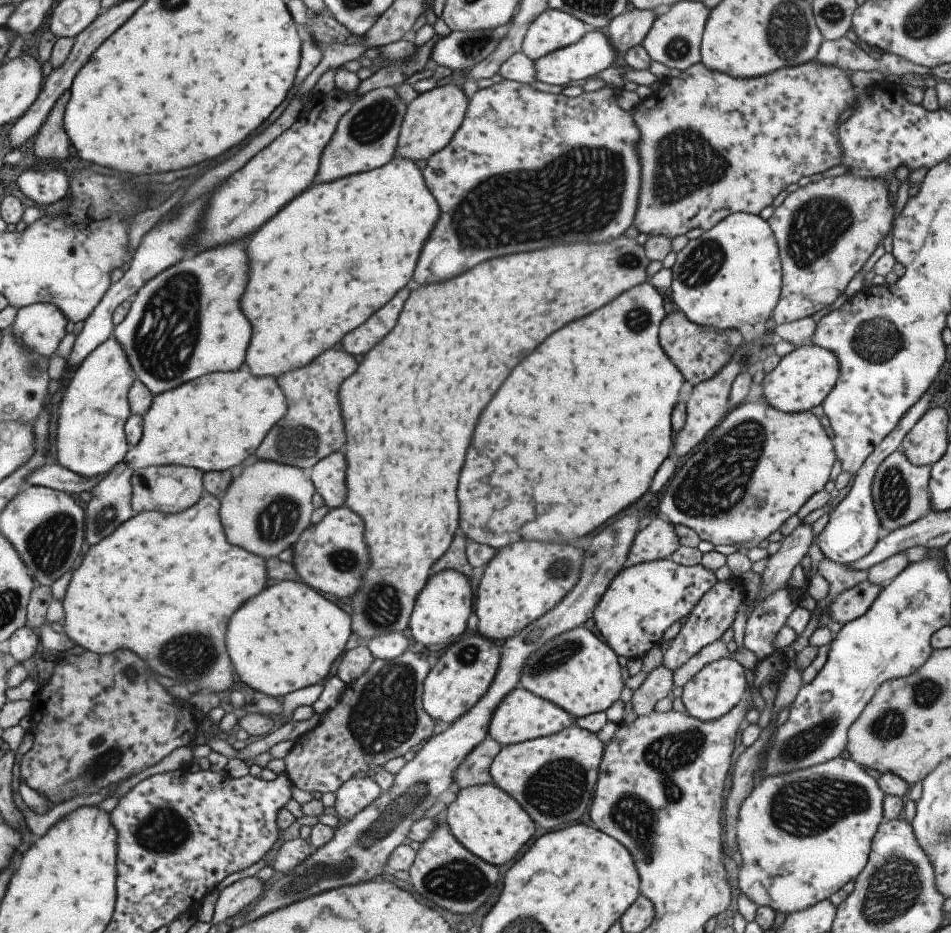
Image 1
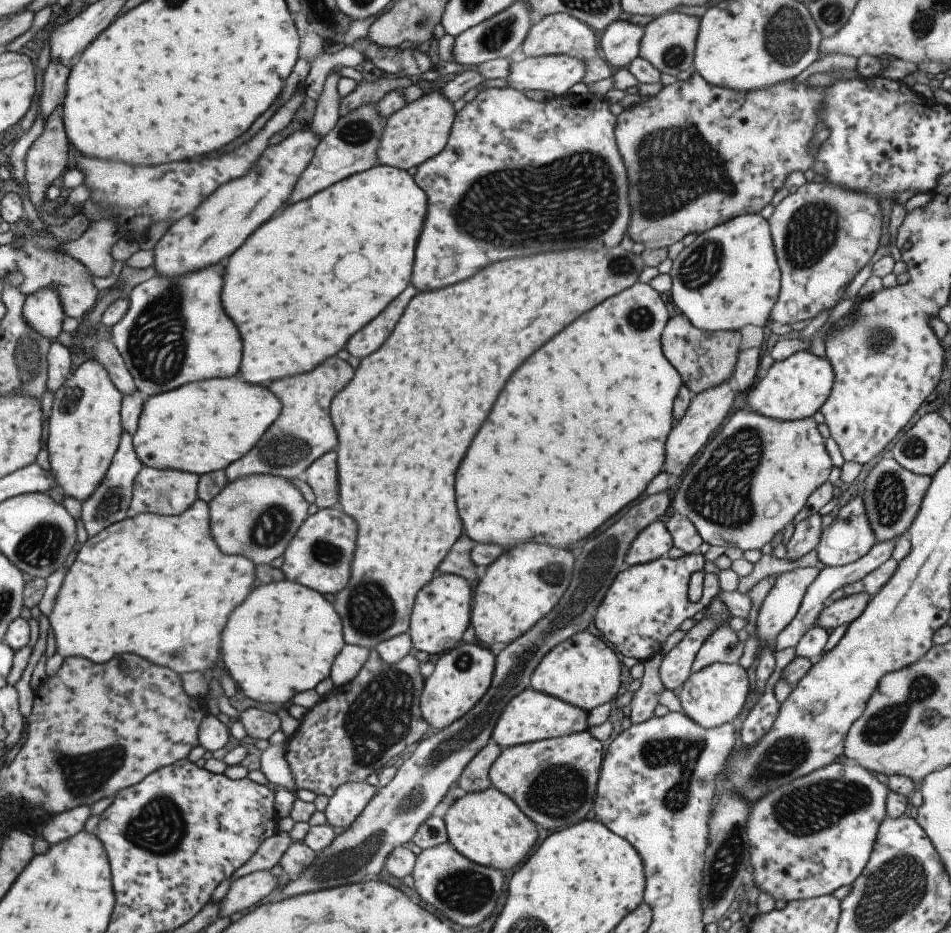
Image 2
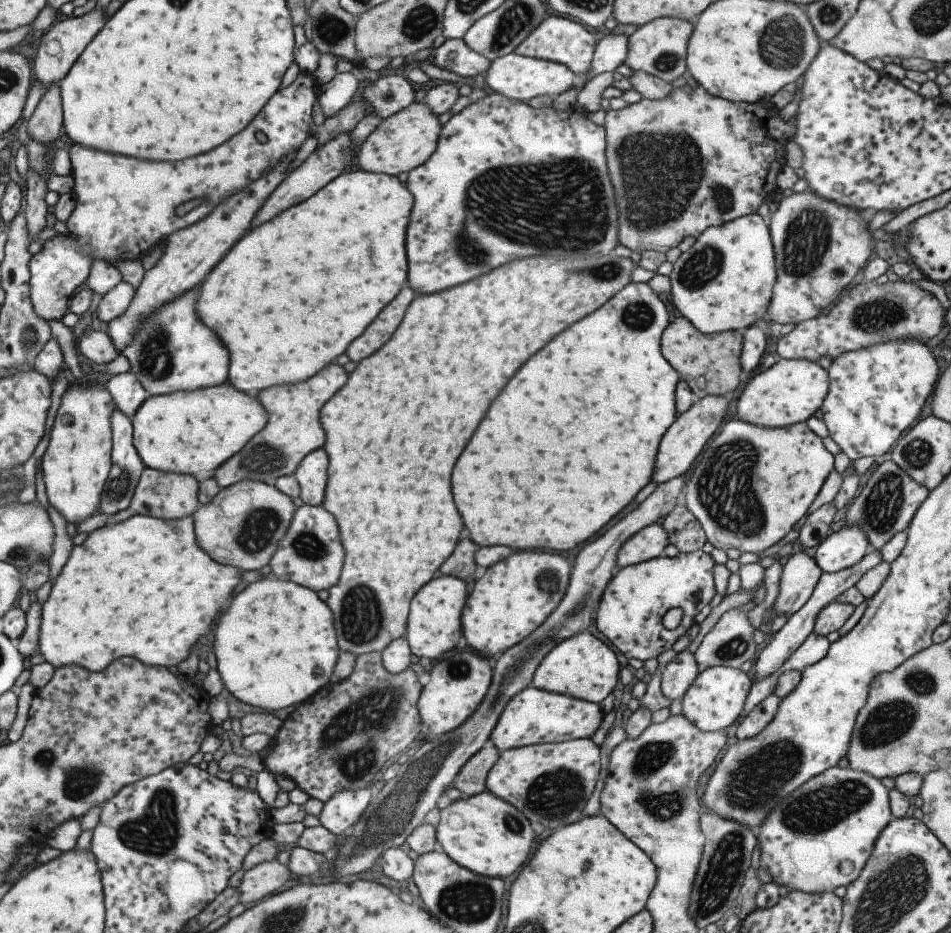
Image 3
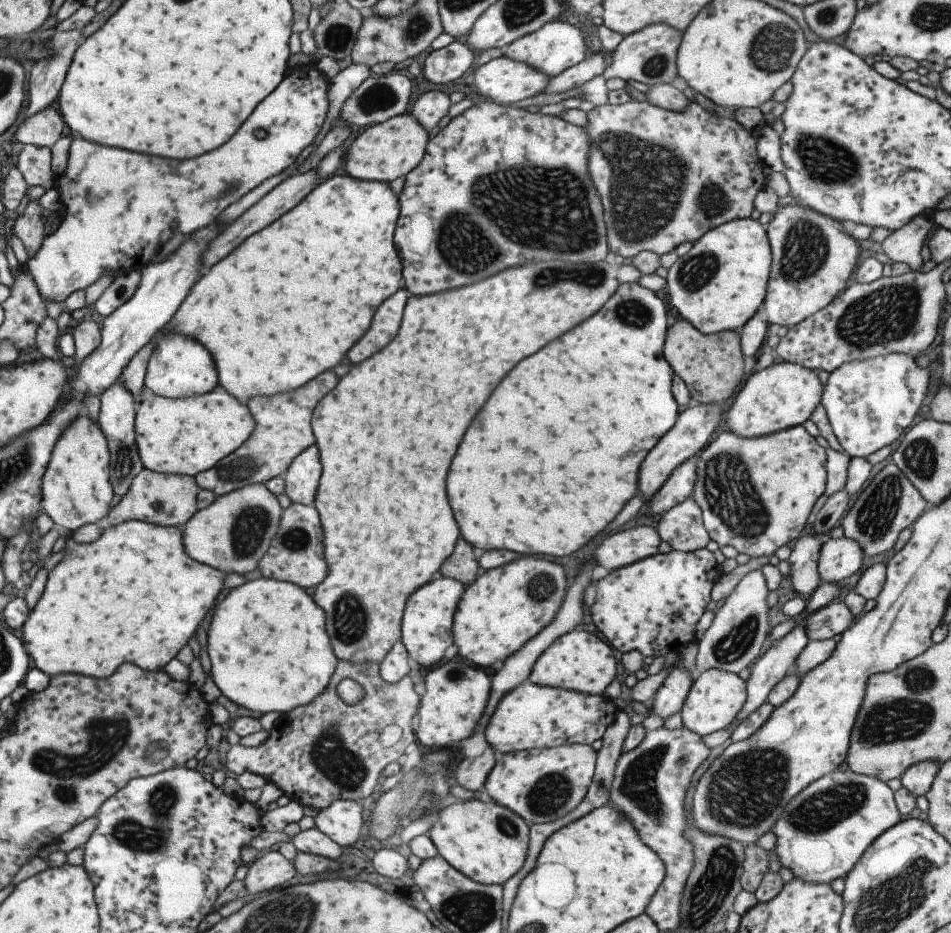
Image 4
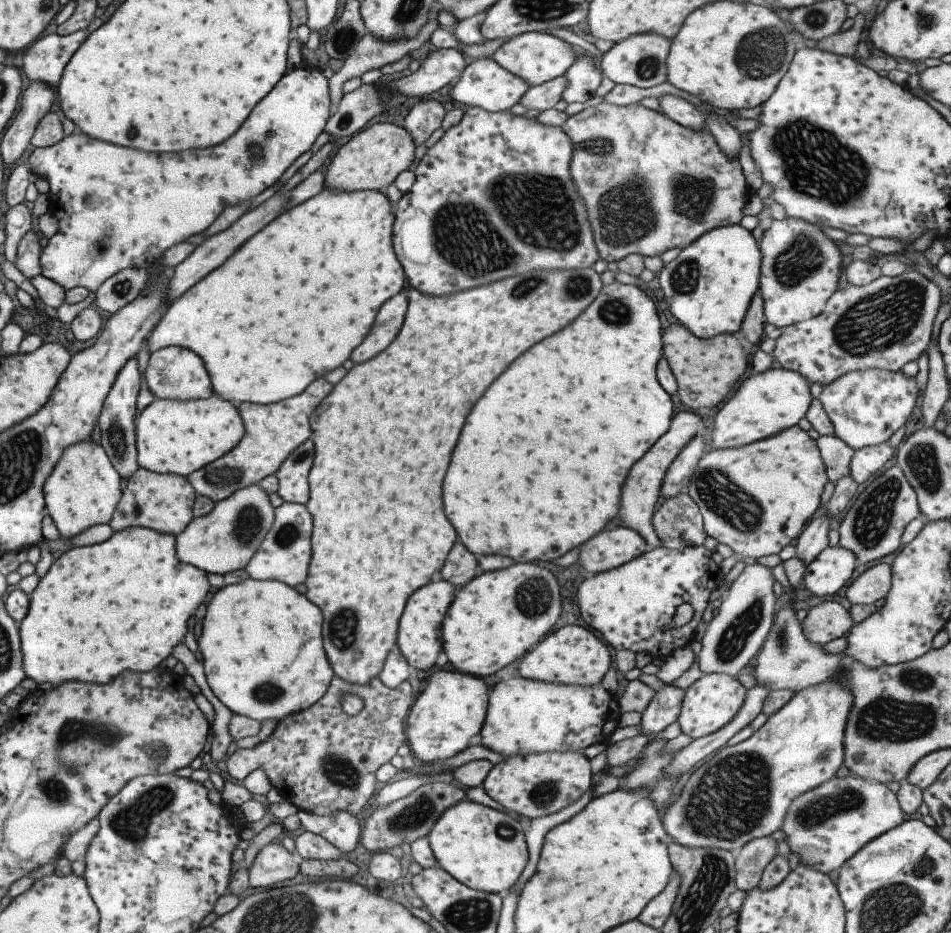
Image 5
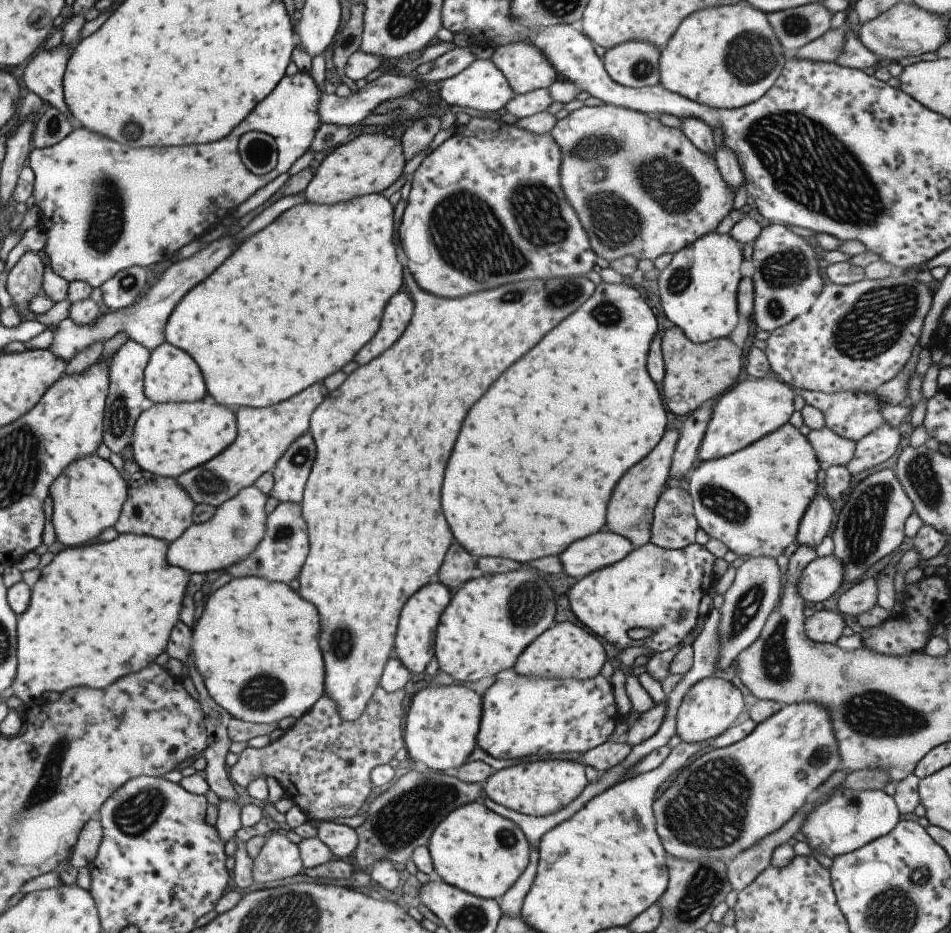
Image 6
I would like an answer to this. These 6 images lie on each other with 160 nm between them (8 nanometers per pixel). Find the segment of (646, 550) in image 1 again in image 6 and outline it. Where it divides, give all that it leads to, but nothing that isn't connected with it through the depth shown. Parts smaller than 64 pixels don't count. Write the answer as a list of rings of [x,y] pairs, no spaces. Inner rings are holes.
[[[603,528],[587,538],[572,542],[558,557],[563,566],[562,572],[580,579],[625,558],[633,549],[625,537]]]

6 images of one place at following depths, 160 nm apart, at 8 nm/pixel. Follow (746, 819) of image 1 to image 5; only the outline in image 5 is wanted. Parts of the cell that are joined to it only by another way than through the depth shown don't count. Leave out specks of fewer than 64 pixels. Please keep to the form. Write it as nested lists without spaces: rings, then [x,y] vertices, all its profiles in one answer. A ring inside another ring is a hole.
[[[853,774],[842,778],[833,776],[823,784],[796,796],[790,802],[781,830],[785,834],[784,841],[789,846],[790,852],[797,854],[799,864],[813,867],[816,871],[827,875],[831,870],[840,868],[846,860],[863,848],[864,844],[901,824],[903,813],[898,805],[896,794],[893,794],[885,783],[869,781]]]

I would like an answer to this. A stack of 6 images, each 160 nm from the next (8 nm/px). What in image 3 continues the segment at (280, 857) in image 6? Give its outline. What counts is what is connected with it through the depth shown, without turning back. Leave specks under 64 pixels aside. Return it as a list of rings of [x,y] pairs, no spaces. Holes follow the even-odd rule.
[[[275,859],[256,864],[243,873],[238,891],[238,902],[251,904],[264,896],[279,892],[289,878],[288,868],[277,863]]]

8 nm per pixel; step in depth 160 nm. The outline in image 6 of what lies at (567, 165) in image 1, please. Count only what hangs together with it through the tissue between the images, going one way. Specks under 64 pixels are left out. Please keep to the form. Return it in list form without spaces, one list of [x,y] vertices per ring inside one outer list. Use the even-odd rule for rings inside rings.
[[[480,116],[469,117],[467,124],[457,126],[455,132],[427,154],[412,173],[397,236],[415,284],[426,293],[450,299],[517,280],[587,274],[595,264],[596,254],[578,216],[561,194],[561,155],[549,133],[533,134],[515,124]],[[513,250],[523,256],[511,256]]]

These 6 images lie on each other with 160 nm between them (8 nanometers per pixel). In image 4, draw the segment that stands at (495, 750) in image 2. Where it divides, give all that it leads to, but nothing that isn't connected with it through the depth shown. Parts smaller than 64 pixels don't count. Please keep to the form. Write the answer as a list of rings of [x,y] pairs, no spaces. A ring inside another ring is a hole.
[[[487,746],[479,756],[461,759],[452,775],[457,785],[474,793],[481,791],[489,771],[495,764],[493,751],[492,747]]]

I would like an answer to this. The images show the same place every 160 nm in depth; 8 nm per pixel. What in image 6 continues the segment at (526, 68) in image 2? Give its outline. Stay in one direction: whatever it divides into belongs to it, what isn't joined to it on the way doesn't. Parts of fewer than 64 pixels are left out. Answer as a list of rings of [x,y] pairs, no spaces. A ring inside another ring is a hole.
[[[475,59],[459,71],[454,71],[448,79],[436,85],[439,96],[445,100],[445,106],[461,106],[473,108],[477,112],[497,112],[515,96],[504,74],[489,59]]]

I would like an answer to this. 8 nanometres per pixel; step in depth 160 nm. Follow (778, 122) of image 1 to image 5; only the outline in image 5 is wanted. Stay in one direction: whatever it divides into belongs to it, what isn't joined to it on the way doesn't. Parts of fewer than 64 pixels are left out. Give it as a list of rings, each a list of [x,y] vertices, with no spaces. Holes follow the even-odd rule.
[[[605,101],[592,107],[587,107],[577,114],[568,116],[560,127],[570,138],[572,144],[572,153],[569,161],[570,177],[573,178],[573,184],[575,184],[579,196],[585,202],[592,237],[598,252],[598,258],[601,258],[601,260],[605,260],[605,262],[617,262],[631,253],[641,255],[642,257],[659,256],[665,250],[671,250],[671,248],[685,248],[696,238],[699,238],[703,233],[711,229],[725,225],[734,225],[742,219],[743,206],[745,206],[750,192],[741,173],[741,167],[739,166],[737,157],[728,158],[721,152],[715,143],[715,139],[713,139],[713,136],[707,129],[696,131],[685,128],[673,122],[673,120],[665,116],[661,111],[653,111],[652,109],[645,108],[639,102],[620,106],[606,103]]]

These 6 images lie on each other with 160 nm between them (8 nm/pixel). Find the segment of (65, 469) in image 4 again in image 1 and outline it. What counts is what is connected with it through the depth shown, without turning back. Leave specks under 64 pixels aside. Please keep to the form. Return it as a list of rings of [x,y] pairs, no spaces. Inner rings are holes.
[[[108,338],[99,344],[81,361],[81,364],[78,364],[59,402],[57,429],[55,430],[55,452],[57,452],[59,465],[82,477],[91,478],[97,475],[104,476],[117,463],[122,462],[129,448],[124,435],[124,424],[130,415],[127,393],[133,381],[135,381],[135,376],[126,354],[114,338]]]

